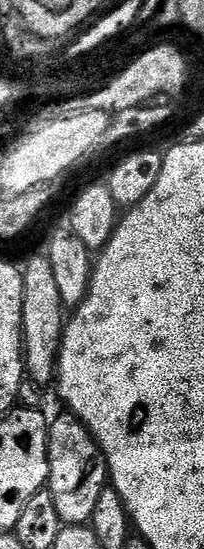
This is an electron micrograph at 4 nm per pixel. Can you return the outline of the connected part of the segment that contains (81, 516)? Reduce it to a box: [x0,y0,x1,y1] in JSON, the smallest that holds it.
[47,412,108,525]

